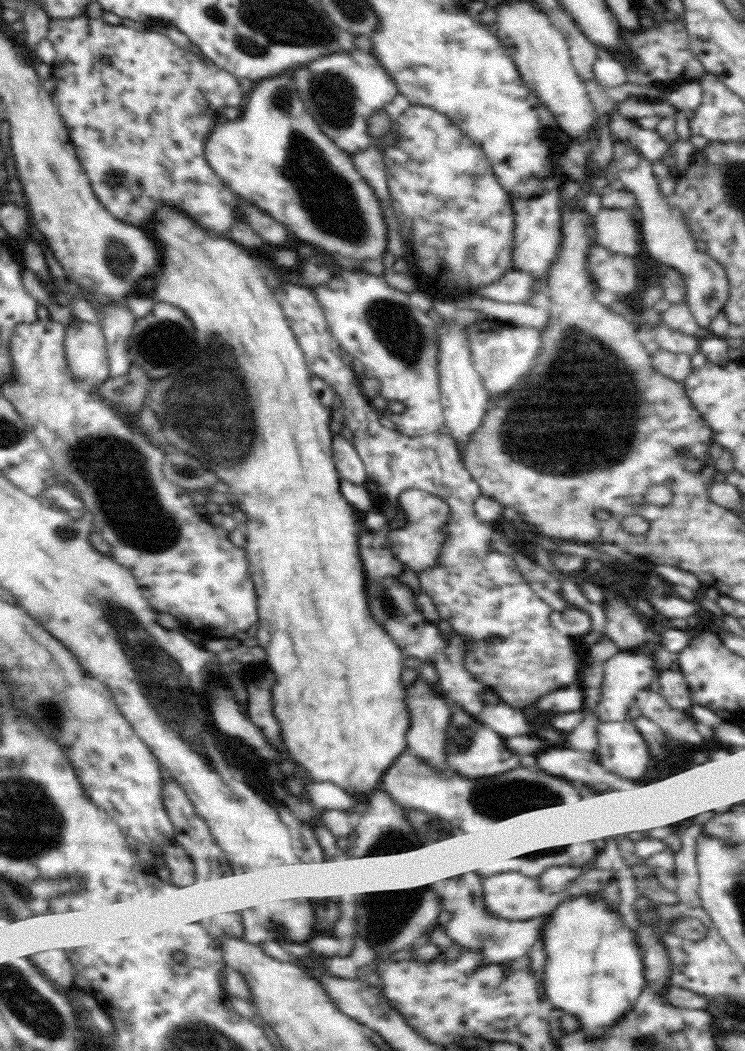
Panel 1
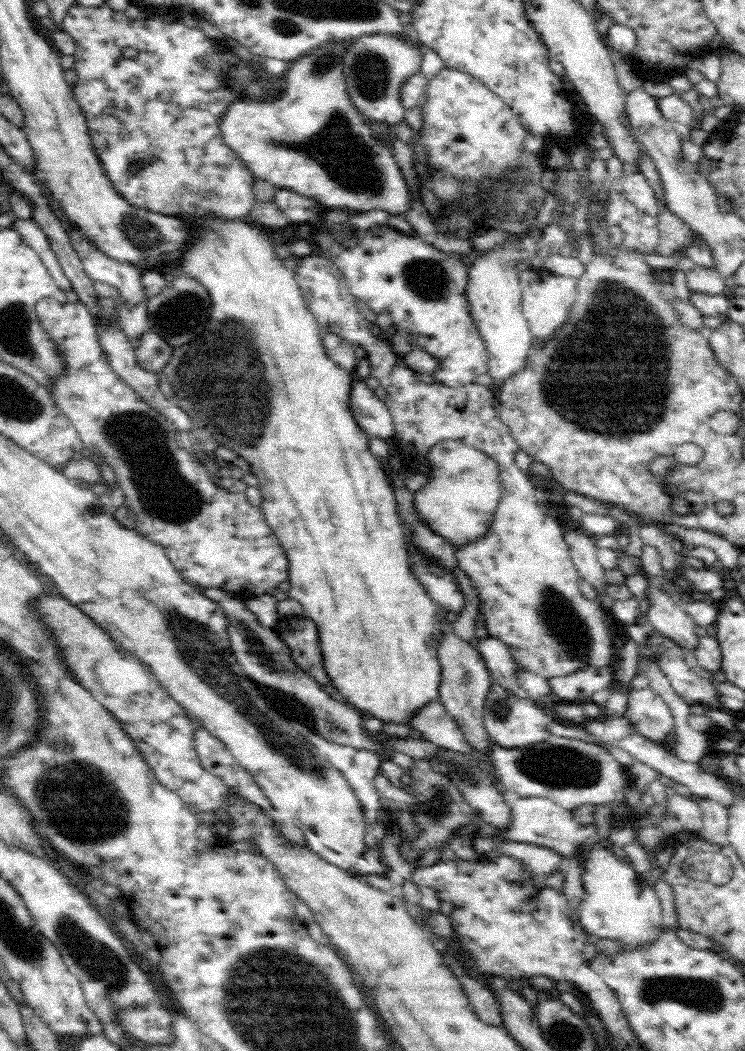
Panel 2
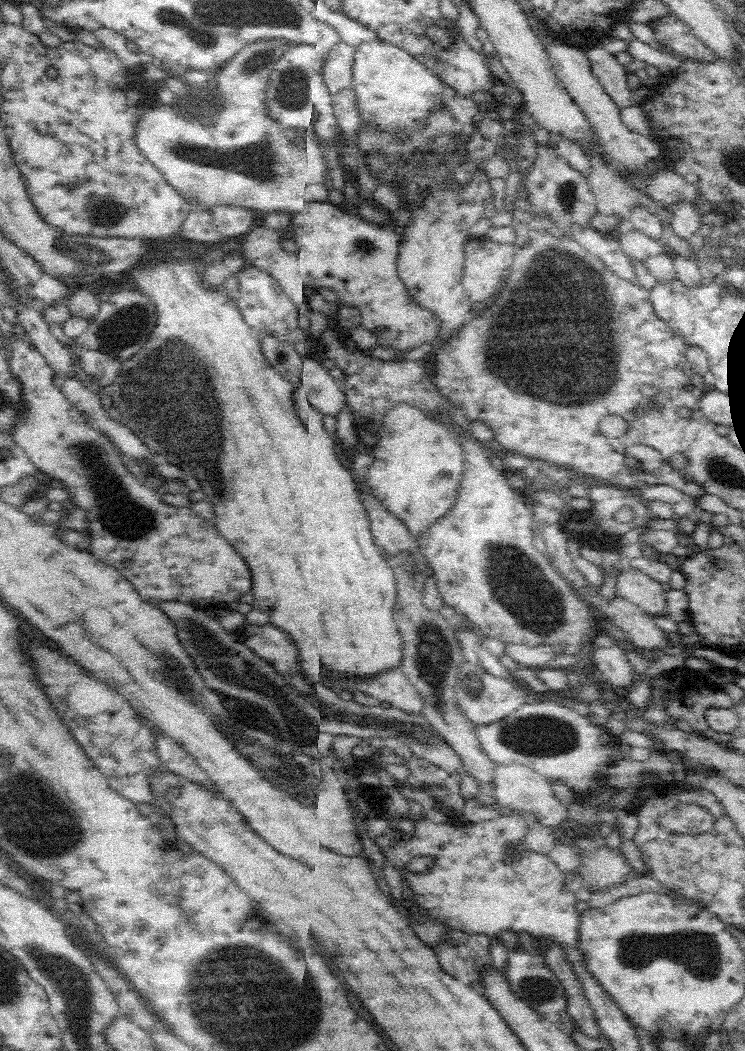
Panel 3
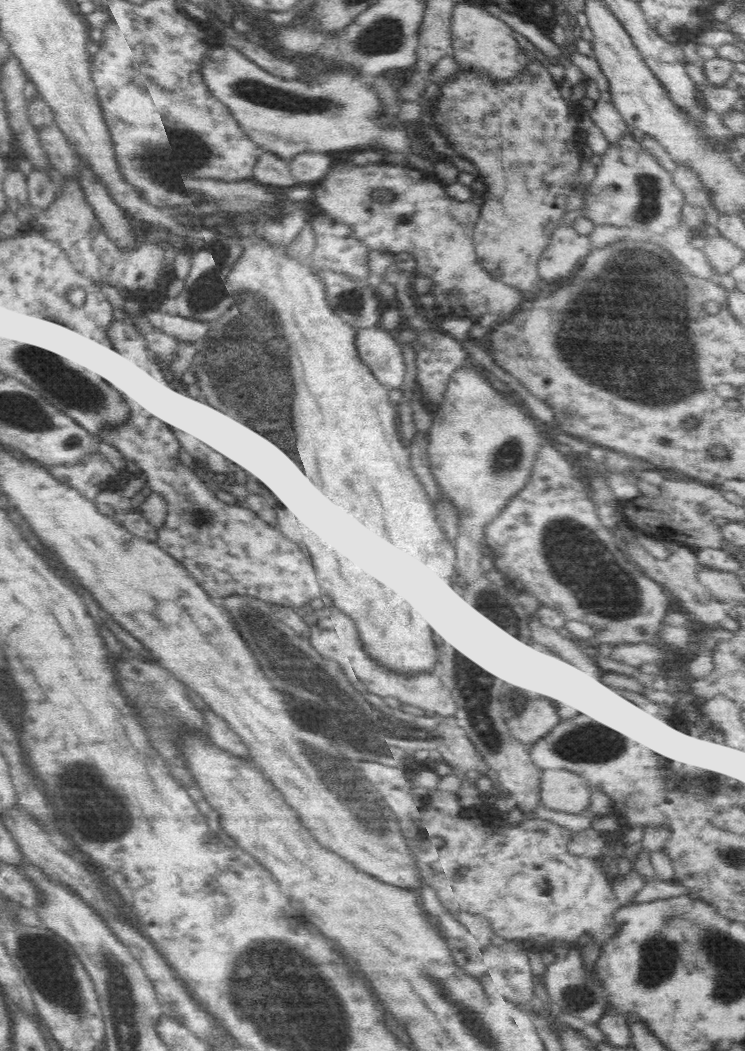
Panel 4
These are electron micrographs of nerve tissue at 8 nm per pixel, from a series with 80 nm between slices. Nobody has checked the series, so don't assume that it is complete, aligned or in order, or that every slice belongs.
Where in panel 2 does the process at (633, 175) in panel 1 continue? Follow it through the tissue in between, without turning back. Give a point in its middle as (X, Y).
(690, 195)

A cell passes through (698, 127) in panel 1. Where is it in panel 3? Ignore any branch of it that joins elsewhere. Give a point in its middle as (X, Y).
(672, 31)

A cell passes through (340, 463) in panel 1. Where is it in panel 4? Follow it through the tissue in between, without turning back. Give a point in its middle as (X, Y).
(380, 348)

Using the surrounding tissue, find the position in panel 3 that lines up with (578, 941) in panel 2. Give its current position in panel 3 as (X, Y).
(562, 907)

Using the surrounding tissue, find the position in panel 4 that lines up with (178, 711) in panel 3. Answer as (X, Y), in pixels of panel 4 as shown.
(242, 710)

